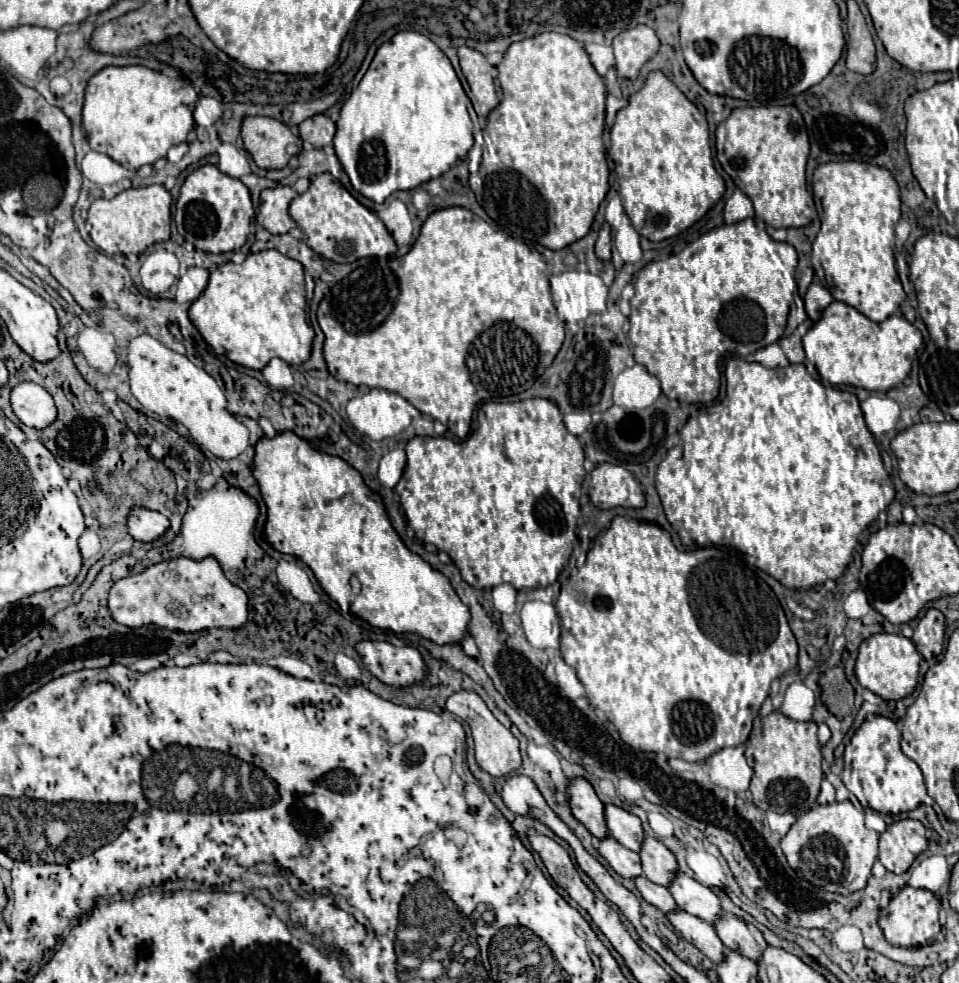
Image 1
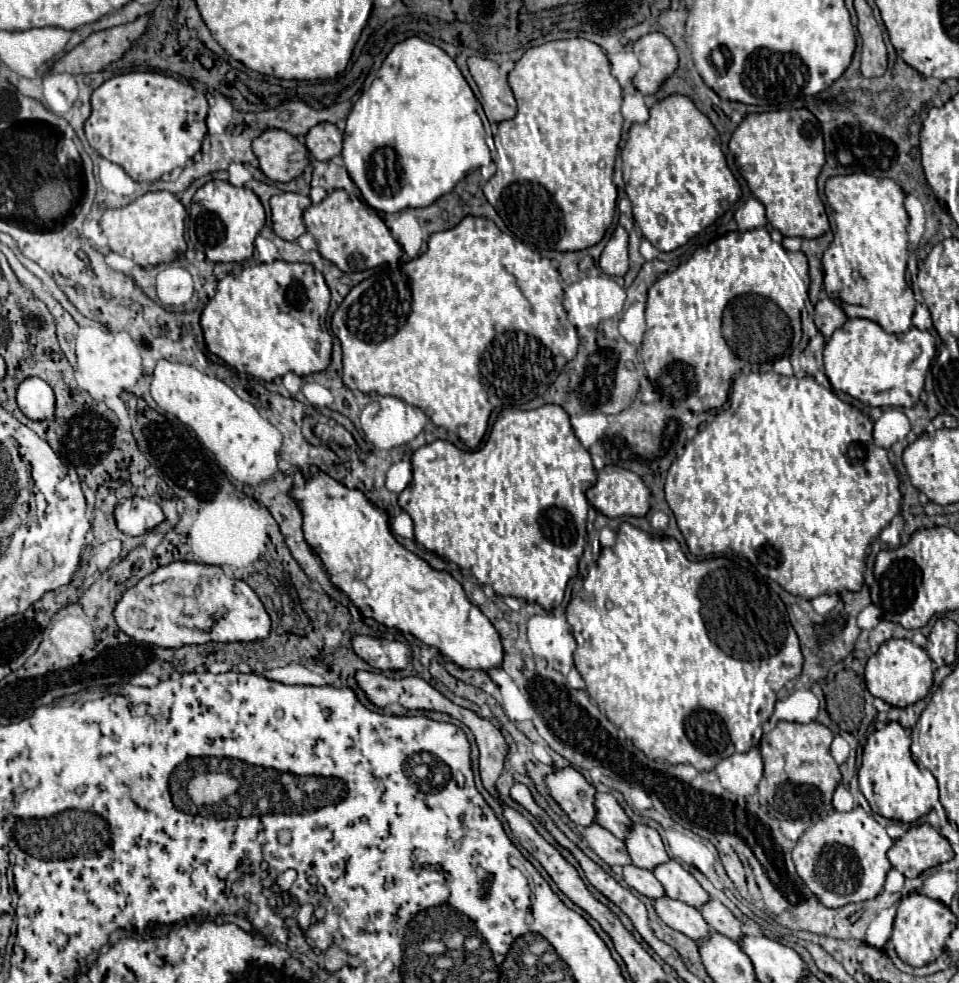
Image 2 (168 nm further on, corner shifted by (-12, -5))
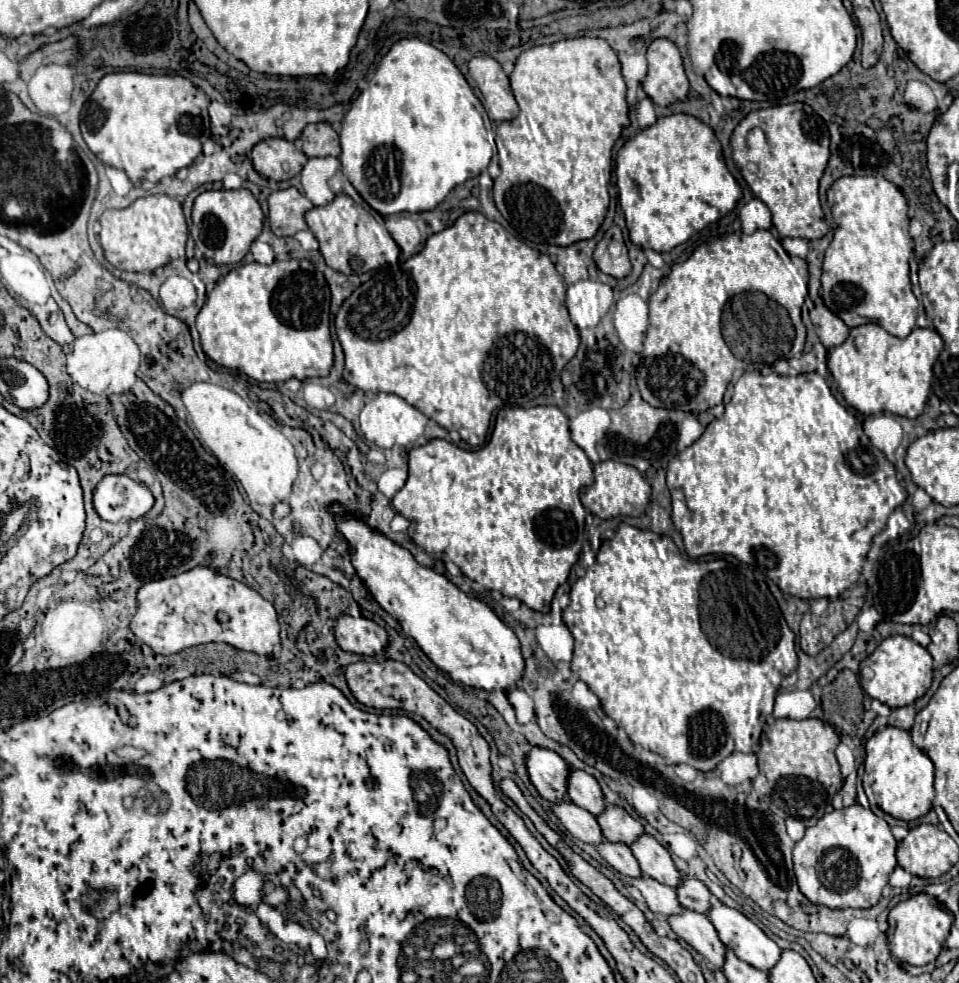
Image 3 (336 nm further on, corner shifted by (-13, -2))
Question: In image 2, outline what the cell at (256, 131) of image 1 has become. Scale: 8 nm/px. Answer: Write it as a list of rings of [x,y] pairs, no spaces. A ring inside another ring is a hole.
[[[268,128],[264,130],[252,144],[254,154],[258,156],[260,170],[270,178],[278,182],[288,182],[302,174],[302,170],[308,164],[308,150],[288,132]],[[302,150],[304,160],[292,160],[294,152]]]

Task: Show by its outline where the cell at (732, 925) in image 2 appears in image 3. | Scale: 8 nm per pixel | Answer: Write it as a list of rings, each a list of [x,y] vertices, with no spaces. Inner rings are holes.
[[[683,875],[683,881],[677,887],[677,899],[683,907],[687,909],[695,909],[699,913],[707,913],[707,909],[711,907],[711,891],[697,879]]]

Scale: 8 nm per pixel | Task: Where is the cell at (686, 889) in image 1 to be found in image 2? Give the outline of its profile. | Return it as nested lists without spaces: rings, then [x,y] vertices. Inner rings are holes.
[[[674,860],[654,868],[654,876],[662,882],[662,886],[670,898],[680,900],[688,906],[700,908],[712,900],[710,894],[700,886],[700,882]]]

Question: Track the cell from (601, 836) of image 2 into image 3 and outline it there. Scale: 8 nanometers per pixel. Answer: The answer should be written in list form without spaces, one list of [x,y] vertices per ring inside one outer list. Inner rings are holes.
[[[555,801],[551,803],[551,811],[557,815],[557,819],[563,823],[563,827],[577,839],[597,845],[599,841],[605,841],[603,833],[599,833],[599,825],[595,825],[595,815],[589,811],[577,807],[573,801]]]

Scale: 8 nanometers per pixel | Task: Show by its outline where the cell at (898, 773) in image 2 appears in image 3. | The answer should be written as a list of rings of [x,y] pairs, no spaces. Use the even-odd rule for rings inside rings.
[[[885,727],[865,743],[865,753],[863,789],[871,809],[881,809],[901,821],[913,821],[927,815],[935,797],[933,763],[923,751],[915,749],[911,743],[911,733],[897,727]]]

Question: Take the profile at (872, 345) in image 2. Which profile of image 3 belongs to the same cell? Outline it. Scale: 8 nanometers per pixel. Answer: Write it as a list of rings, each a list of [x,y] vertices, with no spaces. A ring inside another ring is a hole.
[[[865,323],[851,329],[847,341],[829,351],[829,371],[839,385],[845,401],[863,415],[893,413],[915,419],[923,413],[929,397],[933,363],[943,349],[943,339],[935,329],[915,327],[905,339],[897,339],[877,323]]]

